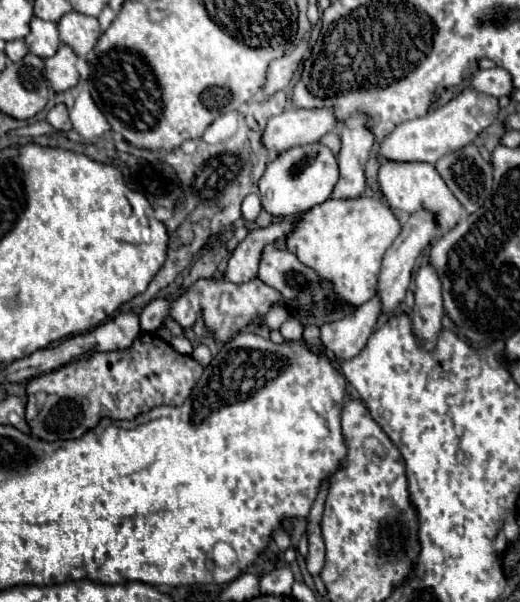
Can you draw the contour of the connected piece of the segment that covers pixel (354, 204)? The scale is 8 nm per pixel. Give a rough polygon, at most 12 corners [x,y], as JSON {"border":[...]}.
{"border":[[379,199],[299,215],[289,251],[359,307],[401,225]]}

